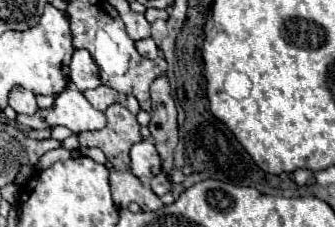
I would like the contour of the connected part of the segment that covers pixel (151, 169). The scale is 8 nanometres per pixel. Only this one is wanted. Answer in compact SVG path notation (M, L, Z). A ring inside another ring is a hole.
M140 141L132 147L130 151L130 157L132 157L132 165L130 165L130 171L136 175L136 177L154 177L156 173L162 171L162 161L160 161L160 155L154 147L152 141Z

